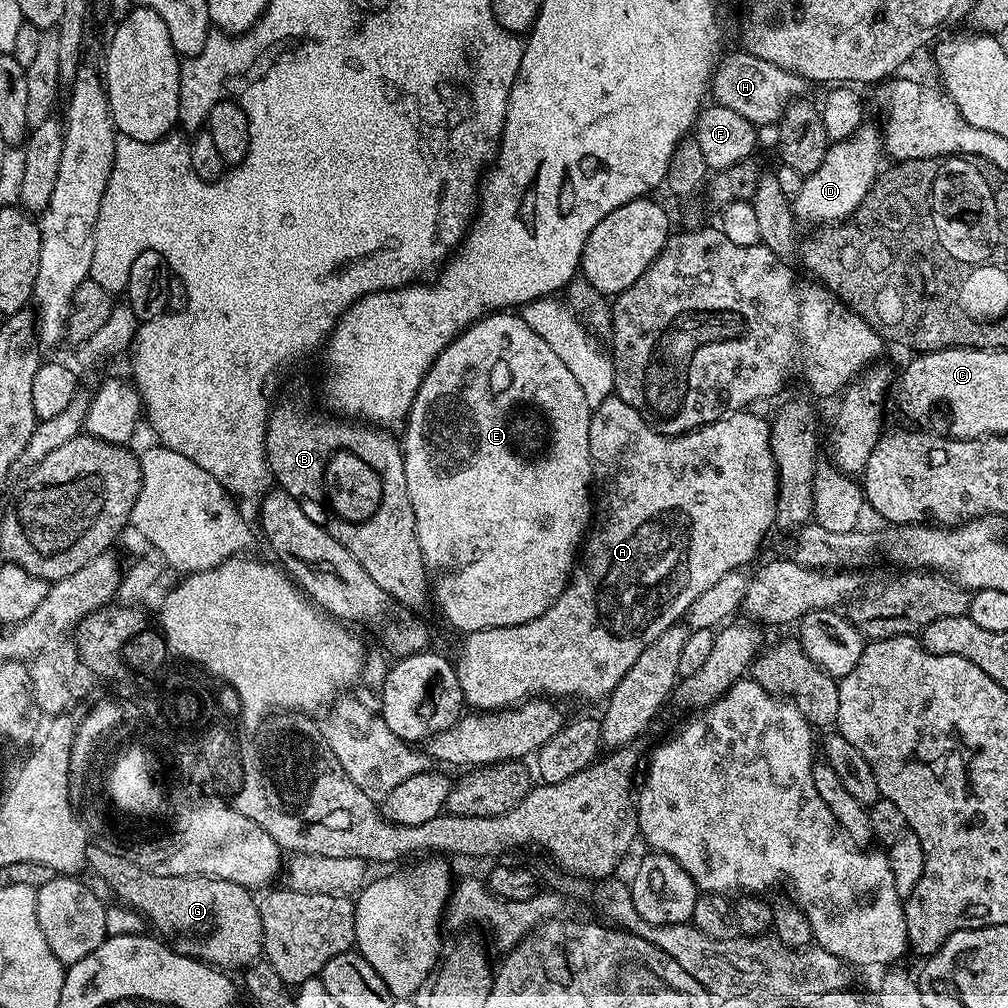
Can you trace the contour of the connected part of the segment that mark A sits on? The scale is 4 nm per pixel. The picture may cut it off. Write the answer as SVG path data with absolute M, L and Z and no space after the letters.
M610 395L602 403L592 408L590 418L590 458L592 459L592 483L594 485L594 511L586 539L578 553L578 559L568 578L568 584L560 597L538 618L522 622L519 626L502 626L490 630L467 633L454 655L454 667L458 674L458 686L462 686L464 703L469 709L480 712L499 712L505 708L515 708L525 700L533 698L557 698L573 696L576 700L607 701L608 695L622 682L622 674L638 662L638 654L687 613L690 602L698 598L708 587L714 586L718 578L727 572L747 569L748 563L760 552L760 543L768 531L772 532L776 519L777 475L776 464L772 460L769 440L769 421L755 416L752 410L741 410L725 414L712 424L703 424L693 432L683 432L681 436L664 436L656 432L634 410L626 406L618 395Z

